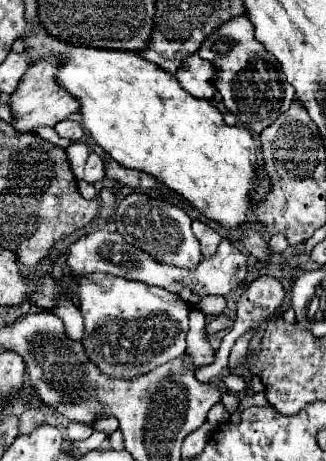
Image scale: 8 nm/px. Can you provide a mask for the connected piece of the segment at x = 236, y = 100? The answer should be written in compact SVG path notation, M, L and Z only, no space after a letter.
M247 16L231 18L219 26L207 40L203 40L197 54L215 66L215 86L223 96L225 108L253 134L261 134L263 128L271 126L295 100L293 86L283 78L279 62L263 50L261 42L257 42L253 24Z

